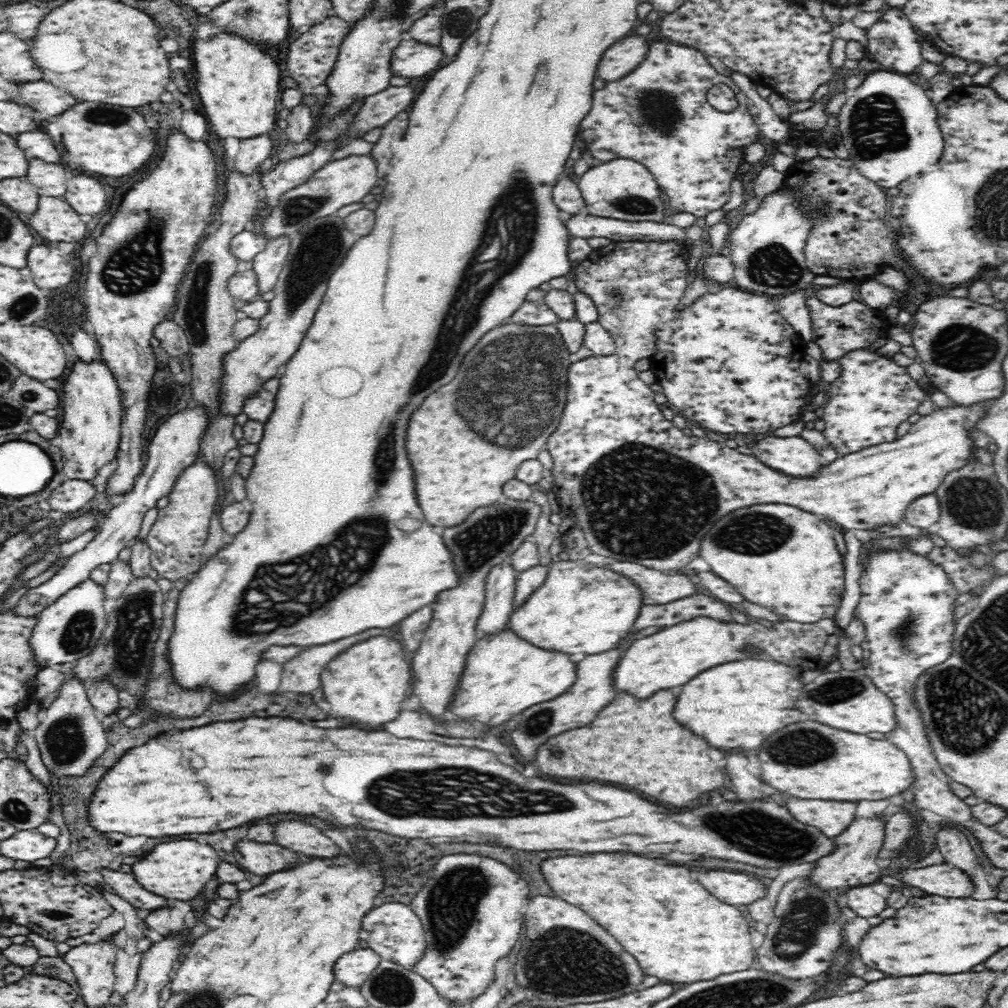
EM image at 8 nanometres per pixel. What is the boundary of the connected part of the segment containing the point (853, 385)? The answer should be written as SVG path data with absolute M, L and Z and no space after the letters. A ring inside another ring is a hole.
M862 348L844 354L838 361L841 373L830 383L823 404L825 427L821 432L839 456L896 440L896 428L929 398L929 393L910 376L906 367L886 355Z

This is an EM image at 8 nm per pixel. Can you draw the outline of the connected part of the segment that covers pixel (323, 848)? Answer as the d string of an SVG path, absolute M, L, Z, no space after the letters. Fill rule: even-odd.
M280 822L276 826L276 840L288 850L314 858L338 858L342 854L334 840L302 822Z

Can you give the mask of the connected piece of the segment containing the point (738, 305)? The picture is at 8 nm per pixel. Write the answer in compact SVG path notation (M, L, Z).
M725 288L718 293L706 293L702 297L694 300L691 305L688 305L682 311L675 313L668 322L663 326L659 333L658 350L656 354L650 358L651 370L656 374L657 381L664 389L664 394L668 402L677 406L679 412L696 425L702 426L706 430L714 432L722 432L728 434L731 432L740 432L740 434L762 434L762 432L775 431L777 428L782 428L790 422L798 422L799 416L802 415L803 404L808 402L811 394L810 382L800 371L798 365L805 356L806 345L804 341L794 330L794 327L780 314L777 309L775 299L760 296L742 291L738 288Z

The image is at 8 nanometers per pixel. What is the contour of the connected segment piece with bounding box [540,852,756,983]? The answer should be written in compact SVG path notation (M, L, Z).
M600 852L584 856L548 858L540 862L540 870L552 892L558 898L584 910L600 926L614 934L614 938L624 946L624 950L638 958L644 974L652 974L671 983L693 983L752 968L756 952L752 949L748 922L734 906L728 906L708 894L696 882L696 878L692 878L692 872L684 866L662 866L652 858L640 854Z

